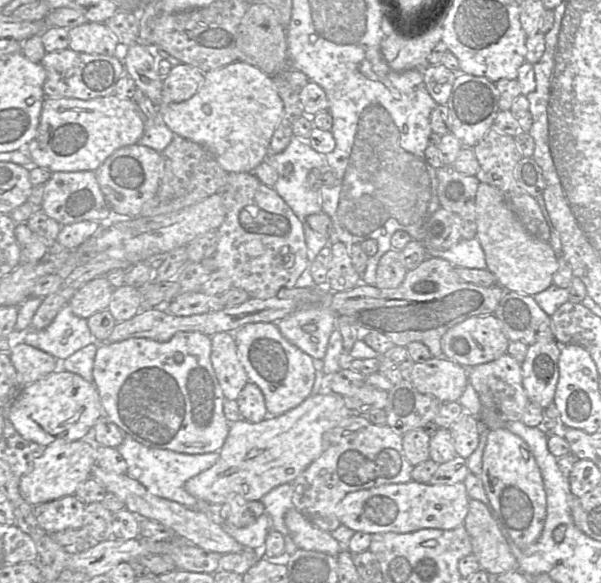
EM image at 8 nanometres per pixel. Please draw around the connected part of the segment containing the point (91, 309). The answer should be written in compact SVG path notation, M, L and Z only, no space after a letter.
M99 276L79 288L68 304L76 316L87 319L108 309L114 289L106 276Z

